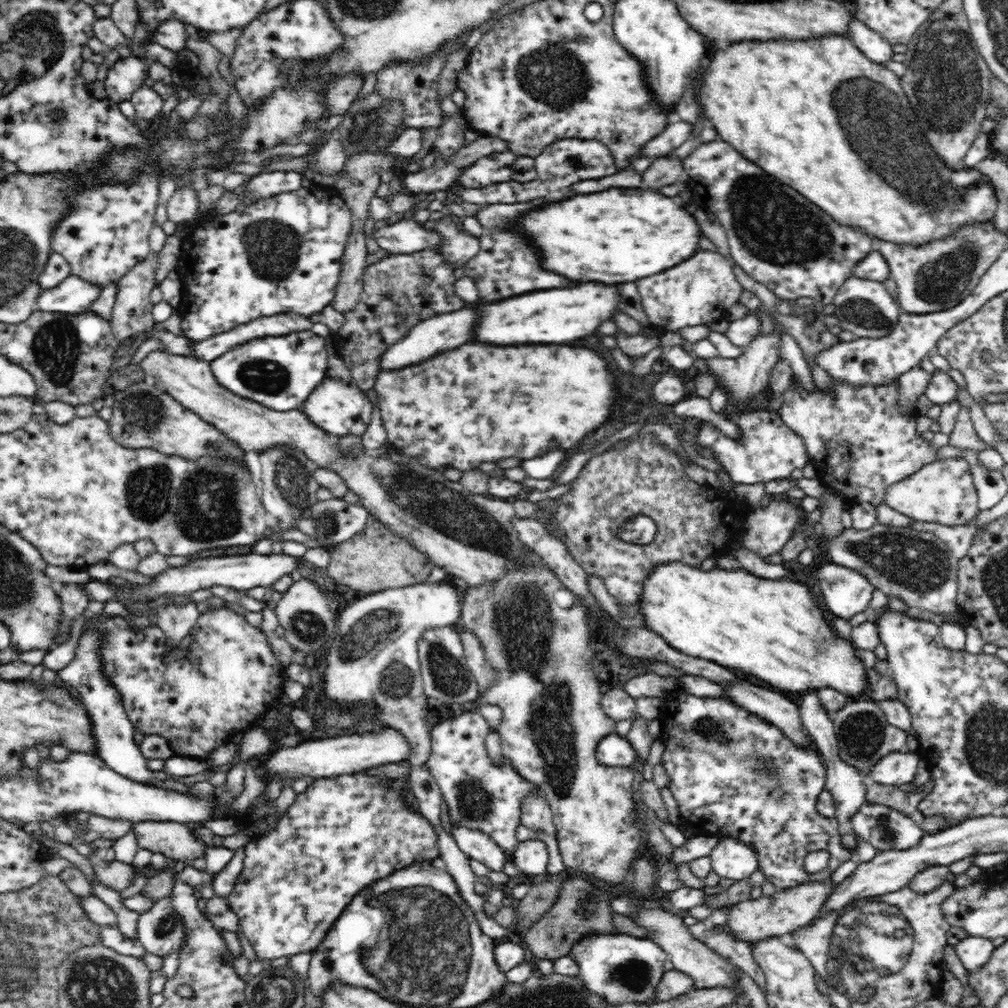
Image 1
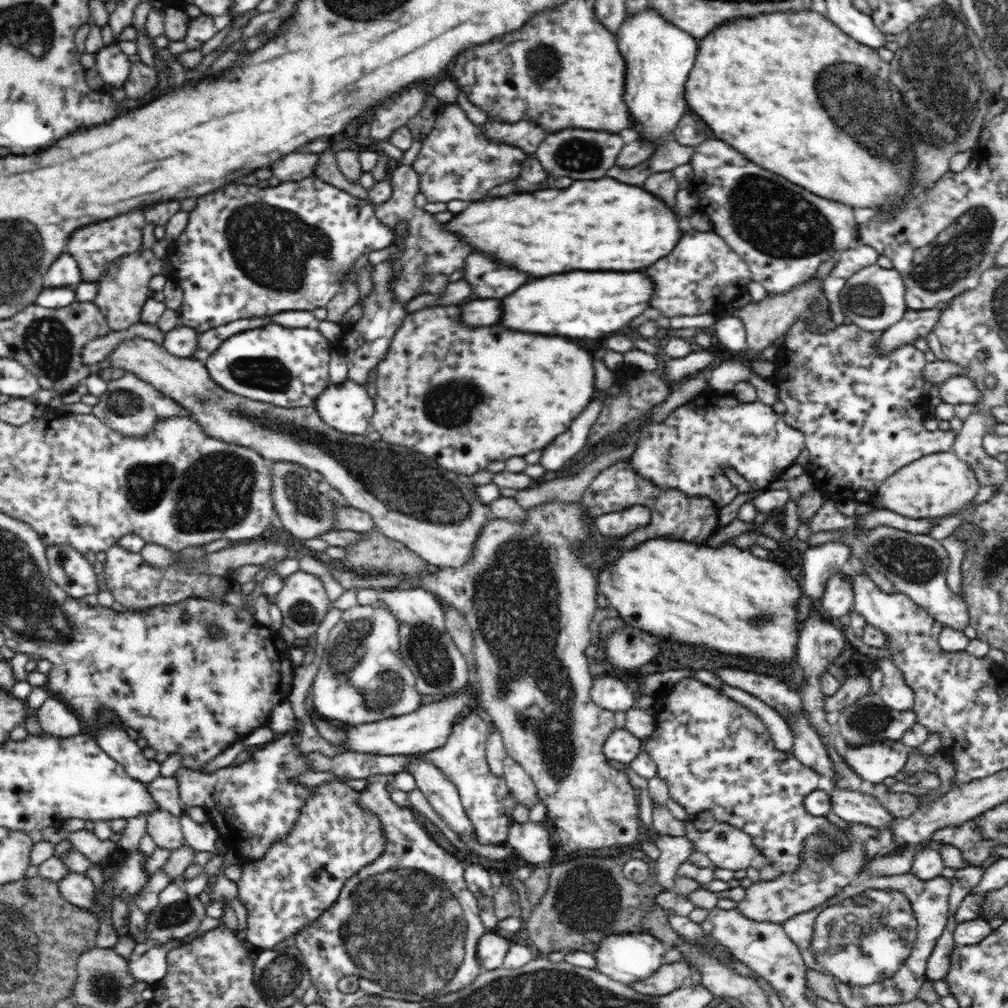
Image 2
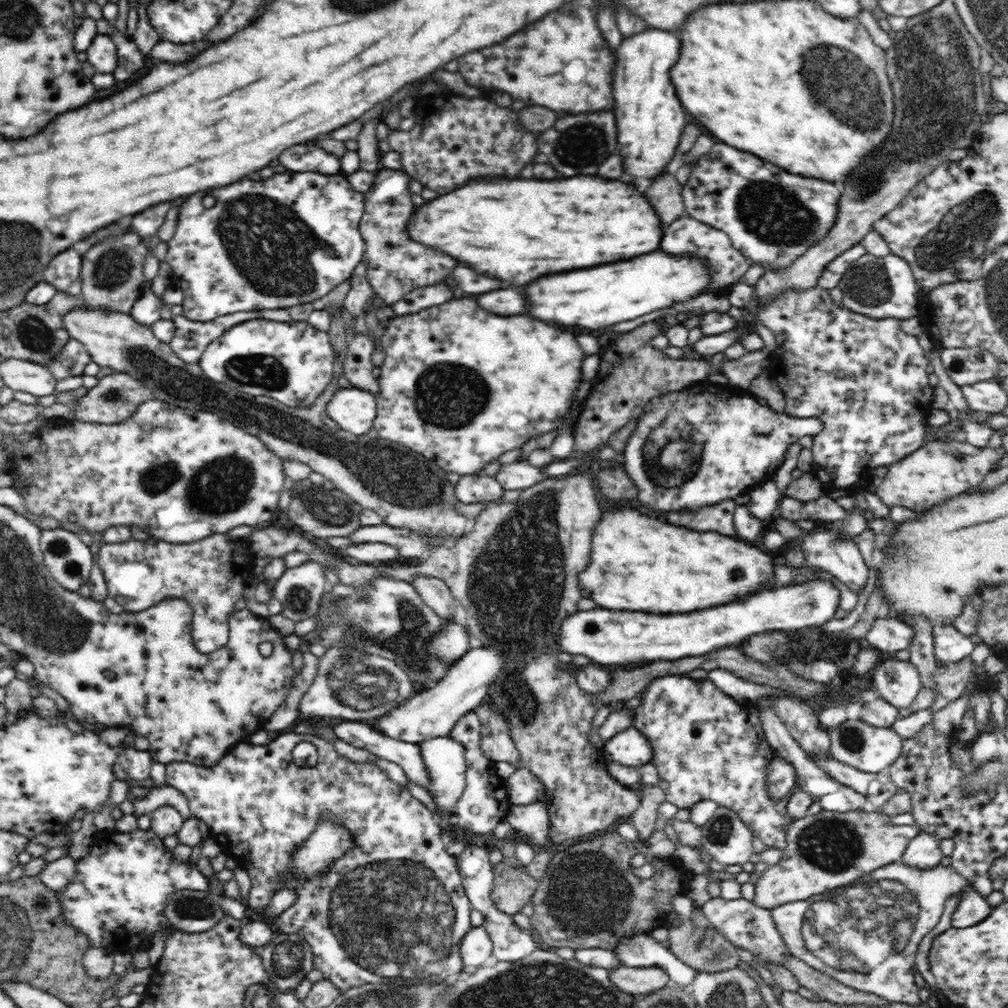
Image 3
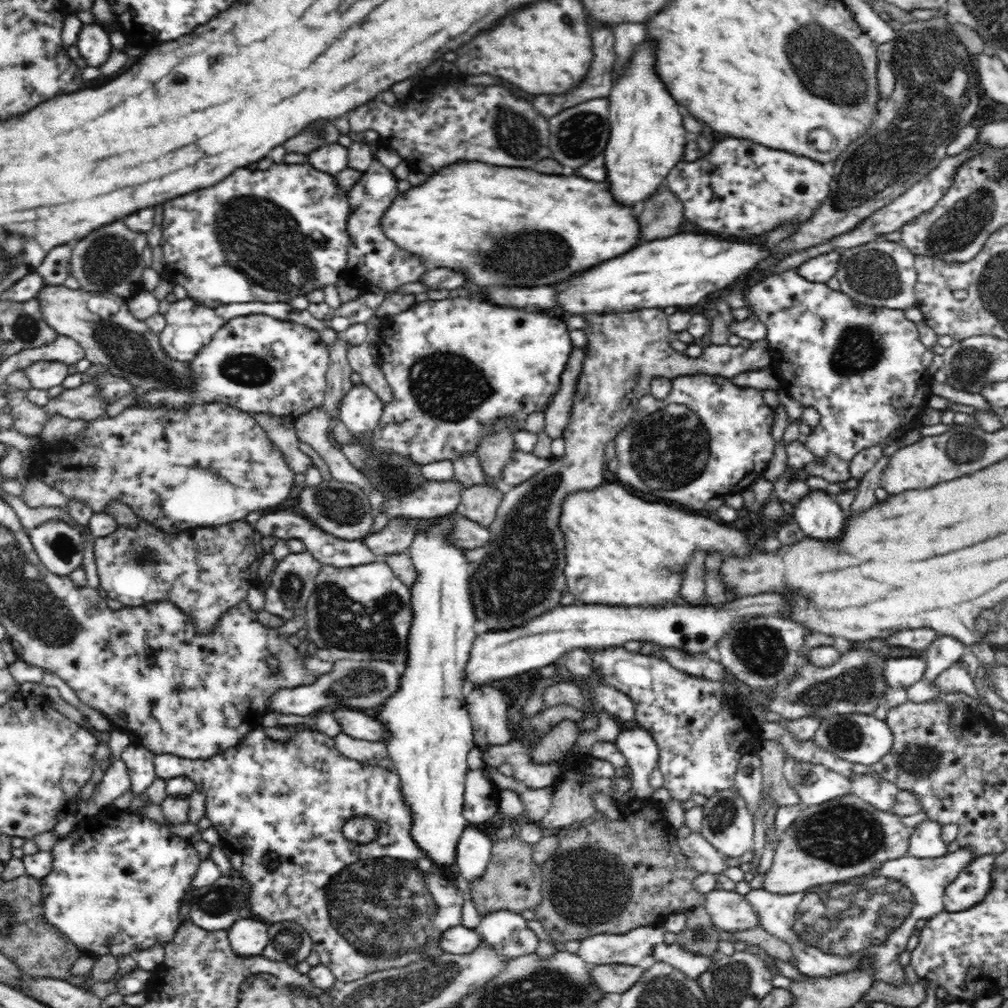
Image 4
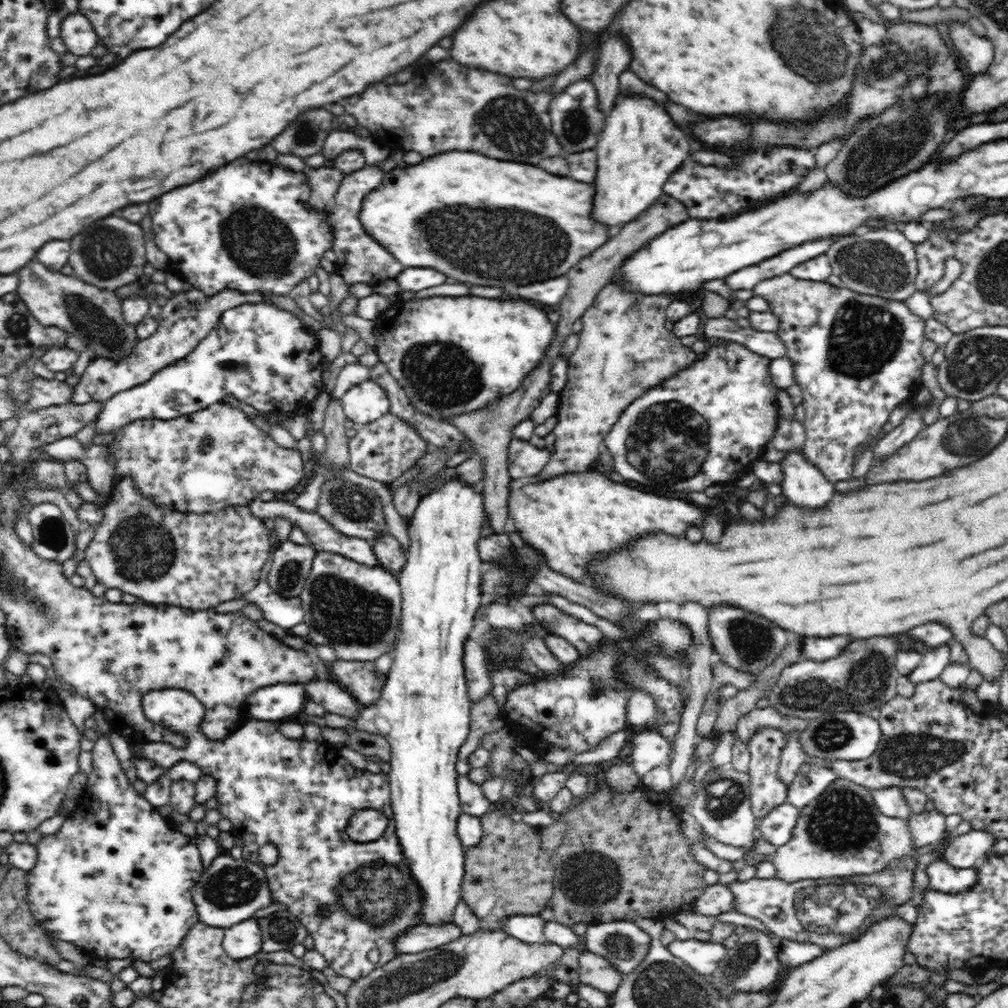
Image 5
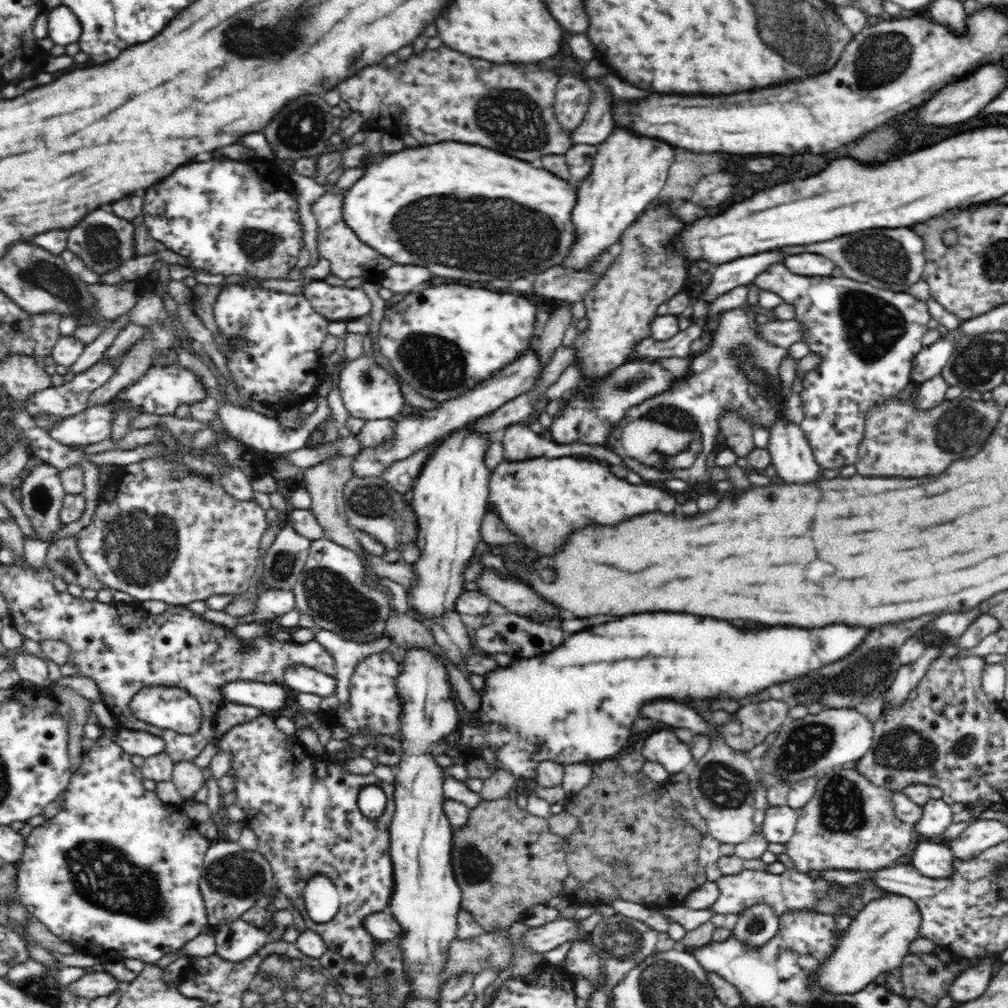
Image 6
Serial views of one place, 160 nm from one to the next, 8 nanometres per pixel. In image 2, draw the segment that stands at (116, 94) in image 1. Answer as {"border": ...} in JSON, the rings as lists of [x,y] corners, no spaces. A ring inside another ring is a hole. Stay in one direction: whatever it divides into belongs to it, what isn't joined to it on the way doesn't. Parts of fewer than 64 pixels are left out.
{"border":[[[114,42],[96,52],[95,56],[97,57],[96,69],[105,84],[114,88],[123,88],[131,72],[131,57]]]}

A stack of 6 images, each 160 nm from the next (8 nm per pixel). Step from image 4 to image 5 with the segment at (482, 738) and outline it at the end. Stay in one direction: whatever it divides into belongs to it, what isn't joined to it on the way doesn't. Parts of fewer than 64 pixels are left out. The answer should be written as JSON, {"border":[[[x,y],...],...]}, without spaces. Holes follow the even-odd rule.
{"border":[[[469,637],[464,642],[464,676],[471,702],[478,702],[494,694],[493,682],[488,675],[489,669],[485,650],[477,641]]]}

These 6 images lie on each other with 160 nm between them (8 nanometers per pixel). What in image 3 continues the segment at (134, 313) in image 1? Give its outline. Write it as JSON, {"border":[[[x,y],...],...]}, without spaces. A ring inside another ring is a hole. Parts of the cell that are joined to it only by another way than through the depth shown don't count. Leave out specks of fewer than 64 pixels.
{"border":[[[124,232],[118,236],[108,236],[104,242],[94,244],[82,254],[82,270],[80,270],[80,284],[82,285],[80,298],[84,300],[87,306],[96,308],[96,310],[107,310],[108,312],[122,312],[122,314],[130,314],[134,302],[140,298],[145,285],[146,279],[142,271],[144,270],[144,258],[147,254],[147,245],[142,241],[140,235],[134,232]]]}

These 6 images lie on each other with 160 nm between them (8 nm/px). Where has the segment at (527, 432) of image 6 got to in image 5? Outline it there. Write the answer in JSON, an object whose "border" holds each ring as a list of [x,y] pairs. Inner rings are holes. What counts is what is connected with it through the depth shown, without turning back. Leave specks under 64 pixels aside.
{"border":[[[514,438],[509,445],[509,476],[513,480],[539,475],[551,459],[551,454],[551,448],[534,448],[528,441]]]}

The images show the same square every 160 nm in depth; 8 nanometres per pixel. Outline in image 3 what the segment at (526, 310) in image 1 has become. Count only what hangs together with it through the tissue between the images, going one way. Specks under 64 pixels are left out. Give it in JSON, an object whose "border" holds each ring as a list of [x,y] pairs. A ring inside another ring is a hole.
{"border":[[[656,250],[626,262],[550,274],[524,286],[528,314],[546,324],[600,330],[654,310],[670,309],[675,302],[690,300],[707,290],[709,268],[704,268],[706,264],[700,260],[697,256],[670,256]]]}

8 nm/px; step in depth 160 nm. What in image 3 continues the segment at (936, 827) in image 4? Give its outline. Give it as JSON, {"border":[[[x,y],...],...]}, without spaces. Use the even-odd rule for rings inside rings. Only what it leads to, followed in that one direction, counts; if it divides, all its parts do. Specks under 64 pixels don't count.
{"border":[[[920,830],[920,834],[914,836],[908,843],[902,861],[920,870],[930,870],[940,864],[942,857],[939,840],[933,836],[933,833]]]}

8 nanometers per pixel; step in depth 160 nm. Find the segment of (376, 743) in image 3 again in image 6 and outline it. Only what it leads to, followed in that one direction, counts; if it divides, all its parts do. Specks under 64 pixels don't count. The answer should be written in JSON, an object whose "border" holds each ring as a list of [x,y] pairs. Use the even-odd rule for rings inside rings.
{"border":[[[294,663],[284,668],[282,684],[291,691],[316,694],[322,698],[334,695],[337,692],[336,679],[323,671],[314,670],[303,663]]]}

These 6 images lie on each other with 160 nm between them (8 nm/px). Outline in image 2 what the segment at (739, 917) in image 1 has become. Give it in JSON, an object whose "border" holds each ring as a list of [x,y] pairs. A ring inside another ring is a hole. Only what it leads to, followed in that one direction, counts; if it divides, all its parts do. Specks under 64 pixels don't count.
{"border":[[[850,823],[849,829],[842,833],[850,839],[848,846],[835,842],[827,834],[810,834],[804,840],[804,850],[800,854],[800,866],[794,872],[779,873],[771,881],[760,881],[746,889],[746,898],[738,902],[740,915],[758,923],[772,922],[782,925],[798,914],[808,913],[833,898],[836,891],[850,885],[863,871],[870,860],[866,857],[865,844],[868,838],[878,835],[879,828]]]}

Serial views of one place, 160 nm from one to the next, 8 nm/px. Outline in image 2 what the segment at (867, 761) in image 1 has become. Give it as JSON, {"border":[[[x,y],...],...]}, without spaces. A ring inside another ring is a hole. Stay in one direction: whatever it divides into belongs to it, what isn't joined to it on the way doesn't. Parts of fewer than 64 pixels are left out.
{"border":[[[877,695],[863,696],[854,704],[843,708],[838,718],[838,730],[844,738],[845,743],[850,746],[868,746],[877,741],[898,740],[900,741],[904,732],[916,723],[916,715],[913,708],[910,710],[891,710],[883,703]]]}

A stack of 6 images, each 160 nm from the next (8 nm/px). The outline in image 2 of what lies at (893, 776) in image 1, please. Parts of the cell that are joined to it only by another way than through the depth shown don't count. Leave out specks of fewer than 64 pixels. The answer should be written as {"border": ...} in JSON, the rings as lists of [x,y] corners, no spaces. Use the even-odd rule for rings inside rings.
{"border":[[[887,738],[884,741],[876,740],[874,744],[868,744],[868,746],[849,744],[846,746],[842,759],[862,780],[868,780],[874,785],[902,771],[910,750],[910,747],[904,745],[901,740]],[[852,748],[860,748],[860,750]]]}

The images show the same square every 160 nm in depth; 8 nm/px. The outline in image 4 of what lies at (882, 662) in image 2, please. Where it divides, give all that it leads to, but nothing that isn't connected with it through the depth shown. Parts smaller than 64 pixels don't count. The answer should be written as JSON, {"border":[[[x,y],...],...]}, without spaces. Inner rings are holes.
{"border":[[[902,657],[897,660],[887,659],[883,666],[886,685],[897,690],[908,689],[923,679],[926,661],[921,657]]]}

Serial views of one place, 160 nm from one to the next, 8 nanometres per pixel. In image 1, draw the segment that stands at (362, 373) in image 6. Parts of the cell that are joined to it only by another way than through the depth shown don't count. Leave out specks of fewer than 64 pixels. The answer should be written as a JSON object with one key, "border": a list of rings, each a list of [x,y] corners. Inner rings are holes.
{"border":[[[329,340],[326,349],[329,366],[327,373],[324,380],[308,395],[300,410],[314,425],[324,430],[324,433],[332,434],[334,438],[363,435],[372,418],[372,403],[370,403],[366,392],[358,388],[346,363]]]}

